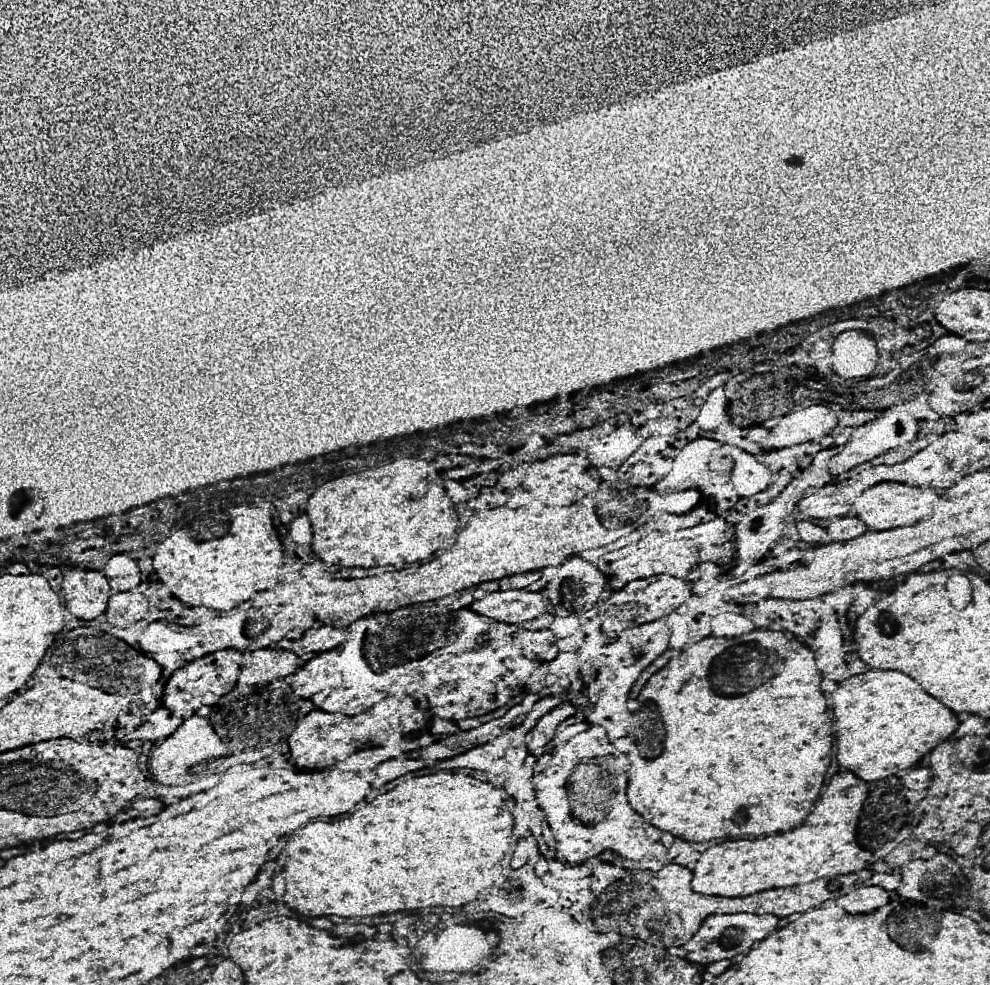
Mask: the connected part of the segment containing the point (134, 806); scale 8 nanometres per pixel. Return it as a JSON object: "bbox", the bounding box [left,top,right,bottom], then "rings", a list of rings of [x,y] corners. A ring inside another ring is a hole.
{"bbox":[127,796,163,818],"rings":[[[139,796],[131,802],[131,806],[127,810],[127,816],[129,818],[151,818],[151,816],[157,816],[161,810],[163,810],[161,800]]]}

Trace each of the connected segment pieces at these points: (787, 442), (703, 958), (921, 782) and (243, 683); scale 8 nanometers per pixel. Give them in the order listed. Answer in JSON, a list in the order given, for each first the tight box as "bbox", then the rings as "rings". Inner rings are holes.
[{"bbox":[763,404,839,450],"rings":[[[819,404],[817,406],[809,406],[809,408],[801,410],[801,412],[793,412],[789,416],[785,416],[783,422],[775,428],[773,442],[769,442],[763,448],[767,448],[767,450],[771,450],[771,448],[789,448],[789,446],[797,446],[797,444],[803,444],[803,442],[817,442],[823,436],[835,436],[837,426],[839,426],[839,420],[829,408],[819,406]]]},{"bbox":[683,914,779,966],"rings":[[[717,914],[717,916],[709,916],[705,918],[705,922],[701,924],[701,928],[693,934],[693,938],[683,944],[685,952],[687,952],[687,960],[697,966],[709,966],[711,962],[717,960],[735,960],[739,954],[747,954],[753,944],[761,942],[763,938],[767,938],[775,928],[777,928],[779,918],[777,916],[757,916],[757,914]]]},{"bbox":[901,766,933,790],"rings":[[[919,766],[919,768],[911,768],[911,770],[907,770],[905,776],[901,778],[901,782],[903,782],[903,786],[909,788],[909,790],[923,790],[925,784],[927,784],[927,780],[929,780],[931,776],[933,776],[933,774],[931,774],[929,768]]]},{"bbox":[235,648,299,696],"rings":[[[283,648],[253,650],[241,664],[241,676],[235,690],[243,696],[263,688],[267,682],[291,676],[299,670],[299,656]]]}]

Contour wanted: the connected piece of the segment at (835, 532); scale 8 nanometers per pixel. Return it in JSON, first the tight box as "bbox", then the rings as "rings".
{"bbox":[827,516,867,542],"rings":[[[843,516],[831,522],[827,534],[835,540],[835,542],[849,542],[853,538],[859,538],[861,534],[867,532],[867,526],[855,518],[855,516]]]}

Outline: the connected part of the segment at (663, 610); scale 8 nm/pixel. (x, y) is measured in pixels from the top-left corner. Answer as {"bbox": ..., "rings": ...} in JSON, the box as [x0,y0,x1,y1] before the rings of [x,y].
{"bbox":[599,576,685,634],"rings":[[[649,576],[643,580],[633,580],[621,590],[613,592],[605,602],[601,602],[601,610],[599,610],[601,628],[605,632],[619,634],[623,630],[633,628],[635,624],[639,626],[639,624],[663,620],[683,604],[683,598],[685,598],[685,582],[673,576]]]}

